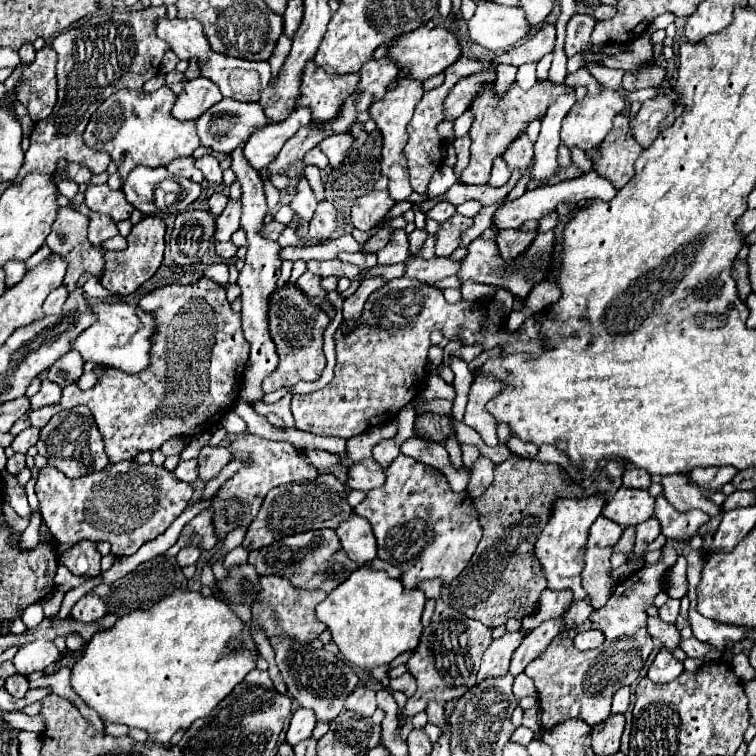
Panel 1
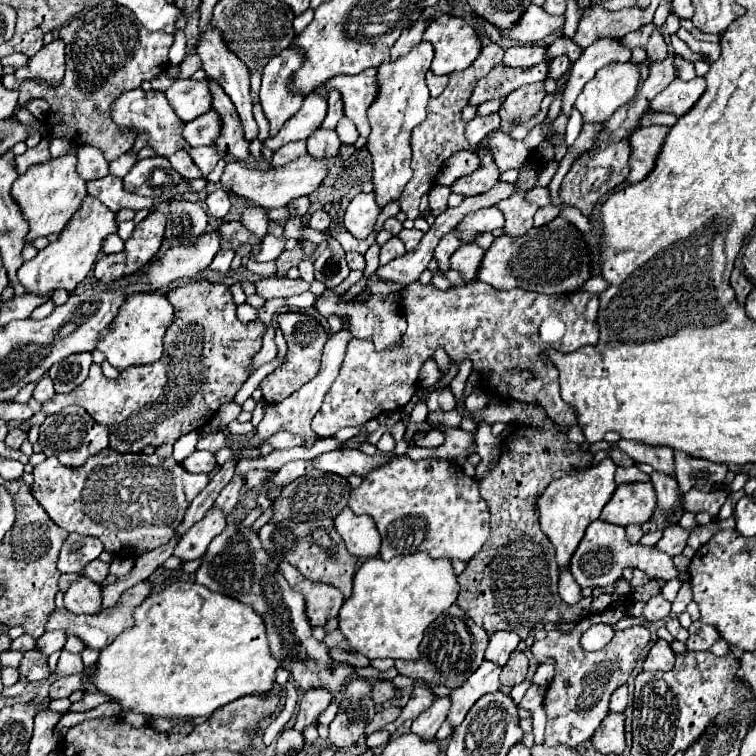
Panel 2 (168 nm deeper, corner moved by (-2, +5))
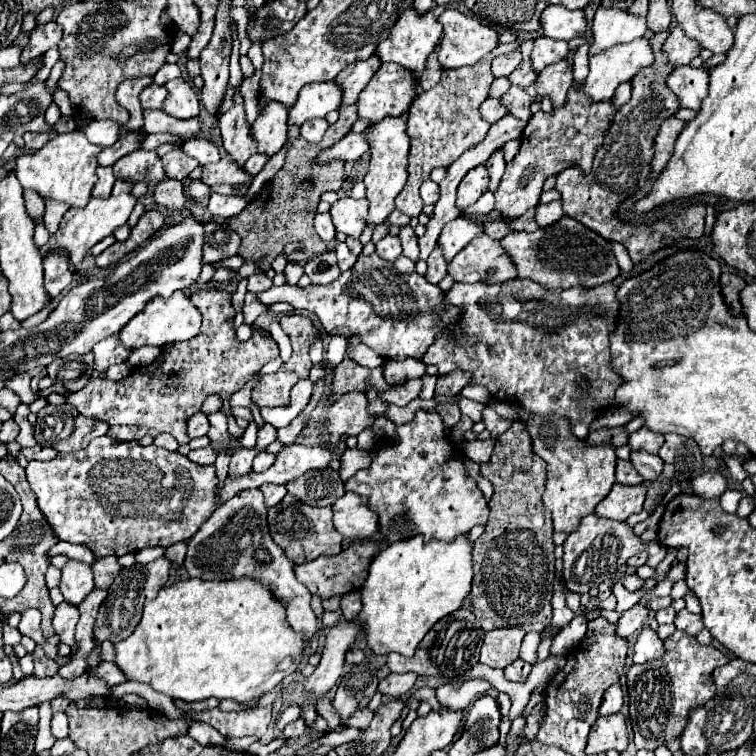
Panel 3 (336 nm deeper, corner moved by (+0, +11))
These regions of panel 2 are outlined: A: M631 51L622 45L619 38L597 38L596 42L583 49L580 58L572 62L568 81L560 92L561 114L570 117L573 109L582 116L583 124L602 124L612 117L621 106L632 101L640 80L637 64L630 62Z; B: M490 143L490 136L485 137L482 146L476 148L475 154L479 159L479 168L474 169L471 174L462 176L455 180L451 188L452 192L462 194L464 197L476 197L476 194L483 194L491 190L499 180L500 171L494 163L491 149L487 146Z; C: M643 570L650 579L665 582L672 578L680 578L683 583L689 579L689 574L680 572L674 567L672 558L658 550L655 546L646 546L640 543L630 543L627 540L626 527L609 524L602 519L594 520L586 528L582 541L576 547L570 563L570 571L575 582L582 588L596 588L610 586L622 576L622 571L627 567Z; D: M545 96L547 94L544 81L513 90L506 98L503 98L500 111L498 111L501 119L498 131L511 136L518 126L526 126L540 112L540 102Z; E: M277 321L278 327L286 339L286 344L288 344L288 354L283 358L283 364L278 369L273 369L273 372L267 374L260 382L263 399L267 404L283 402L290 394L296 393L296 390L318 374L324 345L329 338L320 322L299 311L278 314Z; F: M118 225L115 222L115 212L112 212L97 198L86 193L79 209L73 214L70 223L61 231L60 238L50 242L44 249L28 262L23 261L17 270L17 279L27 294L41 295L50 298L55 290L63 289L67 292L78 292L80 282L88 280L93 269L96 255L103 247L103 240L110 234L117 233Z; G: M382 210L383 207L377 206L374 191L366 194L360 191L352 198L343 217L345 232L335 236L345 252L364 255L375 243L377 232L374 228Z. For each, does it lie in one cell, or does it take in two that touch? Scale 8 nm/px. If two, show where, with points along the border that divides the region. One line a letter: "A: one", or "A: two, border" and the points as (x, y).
A: two, border (629, 61), (611, 62), (601, 67), (583, 86), (575, 98), (574, 108)
B: one
C: one
D: one
E: one
F: one
G: two, border (345, 230), (347, 229), (359, 238), (366, 237), (373, 231)

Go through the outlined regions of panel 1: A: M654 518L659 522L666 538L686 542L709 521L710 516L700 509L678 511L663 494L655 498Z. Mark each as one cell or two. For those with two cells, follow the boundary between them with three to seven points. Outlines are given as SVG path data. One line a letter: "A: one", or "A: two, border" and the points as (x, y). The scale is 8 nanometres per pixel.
A: one

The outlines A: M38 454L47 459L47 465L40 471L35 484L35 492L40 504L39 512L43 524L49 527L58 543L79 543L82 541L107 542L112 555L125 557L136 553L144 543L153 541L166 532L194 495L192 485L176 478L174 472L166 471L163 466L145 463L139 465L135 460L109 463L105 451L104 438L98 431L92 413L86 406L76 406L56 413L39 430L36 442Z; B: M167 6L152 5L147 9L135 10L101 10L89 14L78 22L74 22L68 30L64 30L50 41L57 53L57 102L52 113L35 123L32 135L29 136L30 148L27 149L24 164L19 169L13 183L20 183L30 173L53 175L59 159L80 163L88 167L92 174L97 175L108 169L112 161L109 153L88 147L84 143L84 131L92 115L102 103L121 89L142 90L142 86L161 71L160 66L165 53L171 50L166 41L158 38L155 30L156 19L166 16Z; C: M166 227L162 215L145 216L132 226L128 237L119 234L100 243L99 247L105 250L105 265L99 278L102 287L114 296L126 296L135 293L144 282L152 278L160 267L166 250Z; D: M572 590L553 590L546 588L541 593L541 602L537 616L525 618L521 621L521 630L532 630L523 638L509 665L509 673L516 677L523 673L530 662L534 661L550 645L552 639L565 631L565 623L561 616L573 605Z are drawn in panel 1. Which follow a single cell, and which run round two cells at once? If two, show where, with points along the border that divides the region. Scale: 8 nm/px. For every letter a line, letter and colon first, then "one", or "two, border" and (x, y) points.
A: two, border (108, 462), (101, 470), (95, 470), (71, 478), (50, 462), (48, 463)
B: one
C: two, border (126, 238), (126, 247), (123, 250), (105, 250)
D: two, border (560, 618), (544, 620), (532, 630)

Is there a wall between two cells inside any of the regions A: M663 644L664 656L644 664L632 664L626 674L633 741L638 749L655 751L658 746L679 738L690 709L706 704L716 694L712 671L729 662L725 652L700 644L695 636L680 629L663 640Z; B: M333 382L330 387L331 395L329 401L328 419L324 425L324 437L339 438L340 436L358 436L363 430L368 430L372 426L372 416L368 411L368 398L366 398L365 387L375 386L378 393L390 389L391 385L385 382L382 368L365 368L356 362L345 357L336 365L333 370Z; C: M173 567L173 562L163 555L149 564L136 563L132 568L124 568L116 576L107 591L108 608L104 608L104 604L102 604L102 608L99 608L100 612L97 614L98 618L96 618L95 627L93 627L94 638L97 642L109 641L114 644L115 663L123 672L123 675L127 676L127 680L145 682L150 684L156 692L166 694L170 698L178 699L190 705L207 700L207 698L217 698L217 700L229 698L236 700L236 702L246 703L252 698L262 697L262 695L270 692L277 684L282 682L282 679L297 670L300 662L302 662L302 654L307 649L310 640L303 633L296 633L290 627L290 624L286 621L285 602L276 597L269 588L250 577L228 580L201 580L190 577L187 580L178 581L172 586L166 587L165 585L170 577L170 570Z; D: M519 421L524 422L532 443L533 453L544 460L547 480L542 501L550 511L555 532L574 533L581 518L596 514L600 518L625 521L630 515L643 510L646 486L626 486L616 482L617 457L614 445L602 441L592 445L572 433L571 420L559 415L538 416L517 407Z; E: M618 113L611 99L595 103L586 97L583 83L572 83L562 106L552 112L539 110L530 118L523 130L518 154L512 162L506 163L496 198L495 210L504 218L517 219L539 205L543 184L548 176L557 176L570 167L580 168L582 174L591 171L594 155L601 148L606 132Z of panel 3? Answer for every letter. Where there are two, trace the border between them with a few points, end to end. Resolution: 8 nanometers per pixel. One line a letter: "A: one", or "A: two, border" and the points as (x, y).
A: one
B: two, border (364, 392), (361, 390), (349, 391), (331, 403)
C: two, border (165, 586), (143, 605), (142, 614), (136, 627), (127, 636), (114, 644)
D: two, border (616, 482), (595, 505), (593, 513)
E: one

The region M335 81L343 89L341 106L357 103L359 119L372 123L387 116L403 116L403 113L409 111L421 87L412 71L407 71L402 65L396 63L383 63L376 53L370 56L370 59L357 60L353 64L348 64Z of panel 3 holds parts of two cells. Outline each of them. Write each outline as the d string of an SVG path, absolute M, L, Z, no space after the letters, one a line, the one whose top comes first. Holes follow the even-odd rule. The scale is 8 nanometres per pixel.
M375 53L370 56L370 59L357 60L353 64L348 64L338 74L335 81L343 89L341 106L357 103L360 93L370 83L375 72L382 67L382 63L382 60L379 60Z
M382 63L358 97L359 119L376 123L387 116L403 116L420 87L412 71L396 63Z

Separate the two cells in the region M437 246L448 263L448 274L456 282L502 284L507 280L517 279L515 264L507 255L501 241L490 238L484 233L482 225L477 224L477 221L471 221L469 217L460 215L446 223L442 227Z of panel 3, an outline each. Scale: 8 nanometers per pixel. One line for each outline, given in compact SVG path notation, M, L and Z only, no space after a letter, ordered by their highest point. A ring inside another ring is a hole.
M460 215L442 227L437 246L440 247L446 262L450 263L454 256L470 243L470 240L483 233L481 224L477 224L477 221L471 221L469 217Z
M486 233L475 236L473 240L470 240L470 243L448 263L447 272L456 282L468 284L478 282L502 284L507 282L507 280L517 279L515 264L511 257L507 255L507 251L502 246L501 241L490 238Z

